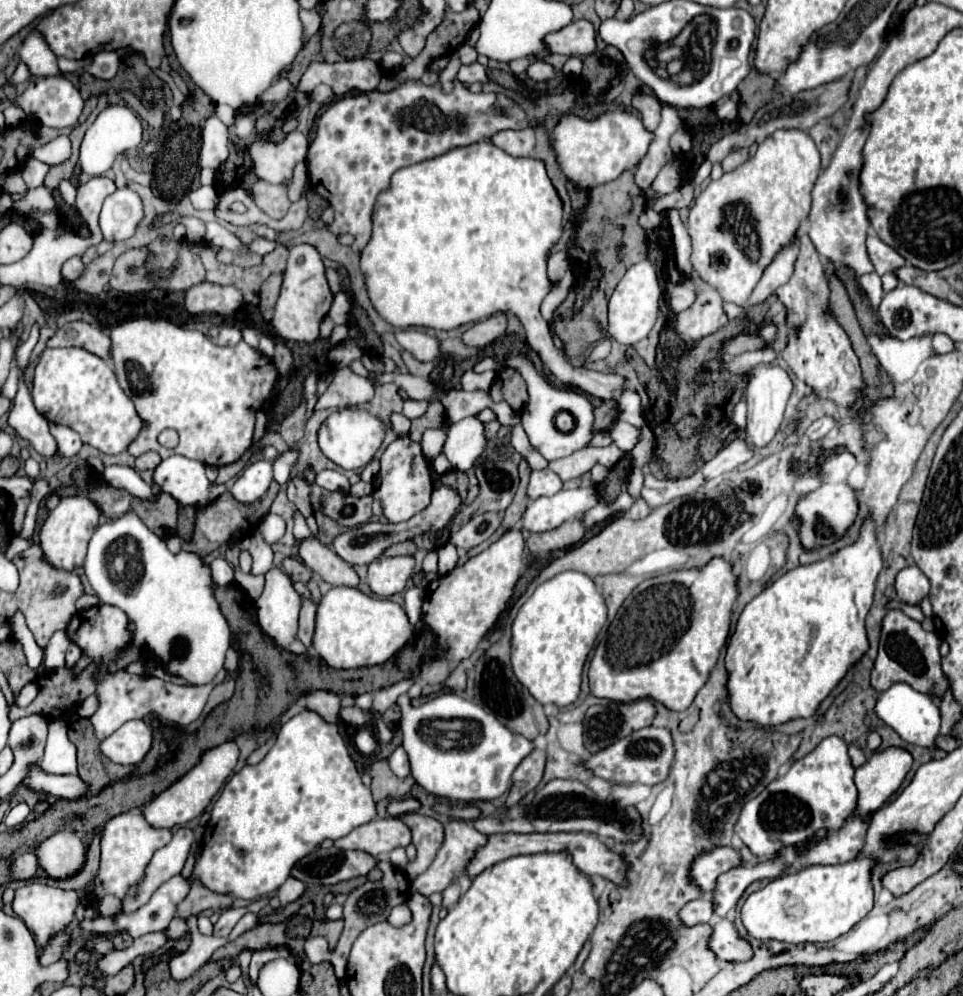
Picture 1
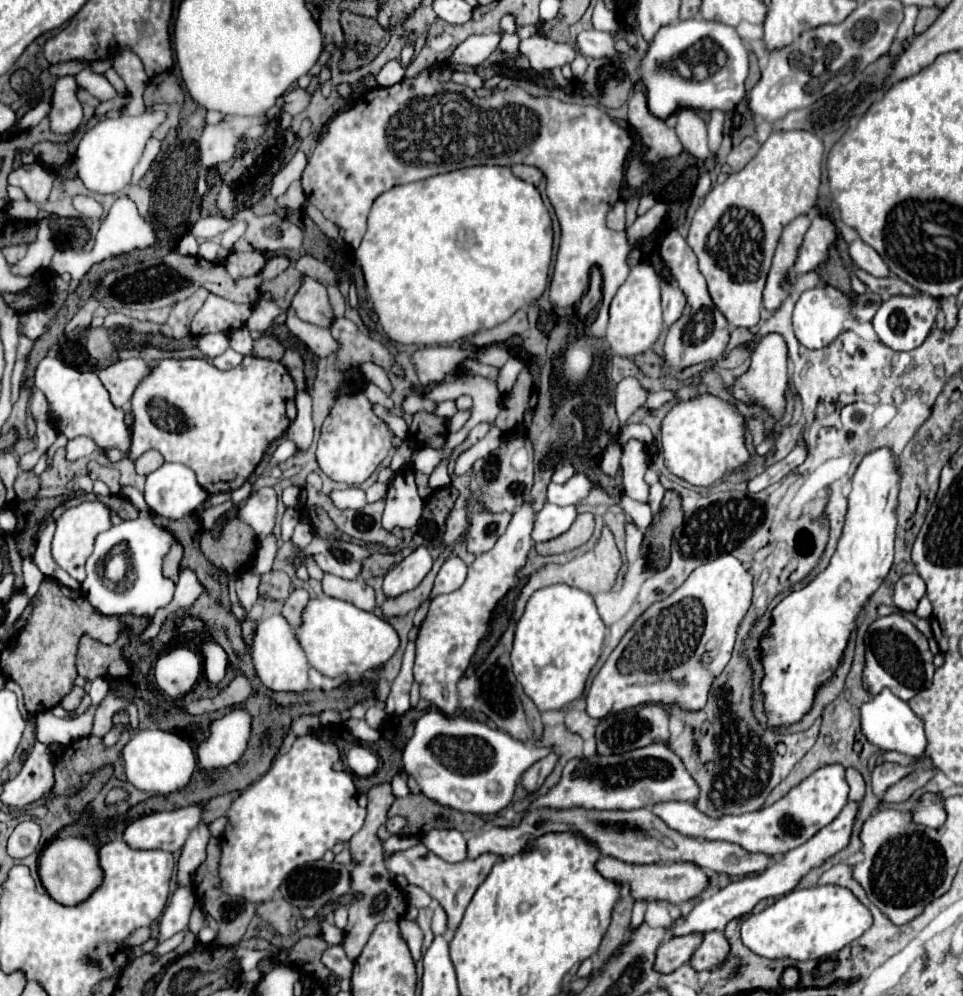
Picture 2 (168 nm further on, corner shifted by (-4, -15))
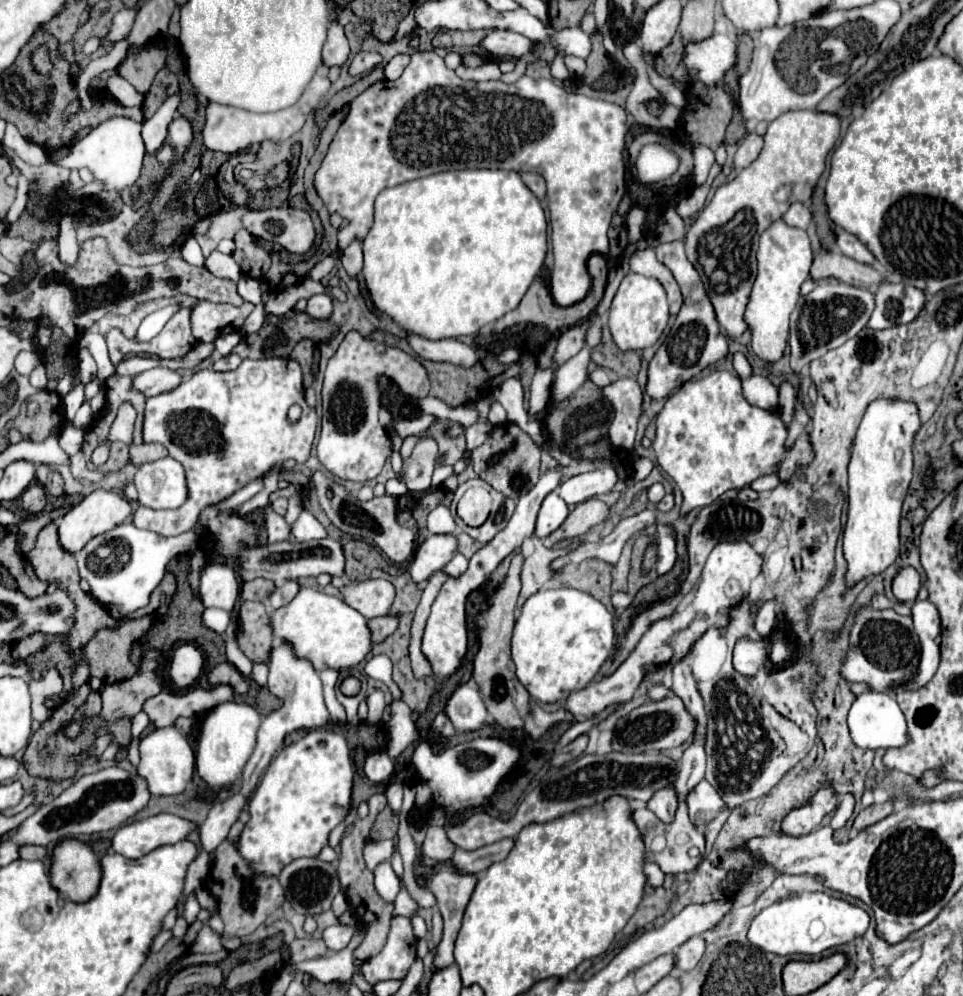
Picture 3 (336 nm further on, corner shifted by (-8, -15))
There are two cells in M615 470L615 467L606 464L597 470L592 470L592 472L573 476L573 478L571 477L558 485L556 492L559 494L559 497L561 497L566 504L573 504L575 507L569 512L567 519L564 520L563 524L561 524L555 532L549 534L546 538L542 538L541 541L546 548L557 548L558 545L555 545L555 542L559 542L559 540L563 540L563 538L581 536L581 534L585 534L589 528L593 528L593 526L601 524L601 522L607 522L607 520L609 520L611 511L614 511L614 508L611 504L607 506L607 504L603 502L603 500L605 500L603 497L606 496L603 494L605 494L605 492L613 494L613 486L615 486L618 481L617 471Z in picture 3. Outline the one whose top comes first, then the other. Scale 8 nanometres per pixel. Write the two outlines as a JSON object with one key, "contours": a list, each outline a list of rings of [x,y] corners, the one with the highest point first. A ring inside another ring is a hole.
{"contours":[[[[603,465],[597,470],[579,474],[565,480],[556,489],[559,497],[566,504],[575,506],[594,497],[605,497],[605,492],[613,494],[613,486],[617,484],[617,471],[611,465]]],[[[594,497],[576,504],[573,510],[571,510],[564,520],[563,524],[546,538],[542,538],[542,543],[546,548],[557,548],[555,542],[563,540],[563,538],[575,538],[575,536],[581,536],[585,534],[589,528],[601,524],[601,522],[607,522],[611,511],[614,508],[609,504],[603,502],[605,498]]]]}

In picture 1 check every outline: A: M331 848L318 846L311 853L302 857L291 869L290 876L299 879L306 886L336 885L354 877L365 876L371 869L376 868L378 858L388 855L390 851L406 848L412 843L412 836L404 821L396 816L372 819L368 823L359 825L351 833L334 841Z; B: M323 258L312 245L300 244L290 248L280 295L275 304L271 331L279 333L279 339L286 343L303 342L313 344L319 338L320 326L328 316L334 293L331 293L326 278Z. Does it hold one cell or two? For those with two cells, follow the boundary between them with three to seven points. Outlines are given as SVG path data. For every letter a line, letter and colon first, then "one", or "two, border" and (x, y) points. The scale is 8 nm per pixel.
A: two, border (334, 846), (344, 849), (363, 850), (377, 858)
B: one

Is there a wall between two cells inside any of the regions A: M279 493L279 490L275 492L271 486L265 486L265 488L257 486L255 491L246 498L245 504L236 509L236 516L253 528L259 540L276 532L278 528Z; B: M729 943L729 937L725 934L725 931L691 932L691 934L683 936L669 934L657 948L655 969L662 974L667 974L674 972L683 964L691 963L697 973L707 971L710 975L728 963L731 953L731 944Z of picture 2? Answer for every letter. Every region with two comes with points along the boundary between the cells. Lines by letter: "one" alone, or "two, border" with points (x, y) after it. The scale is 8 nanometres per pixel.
A: one
B: two, border (704, 933), (702, 940), (688, 960), (689, 962)

